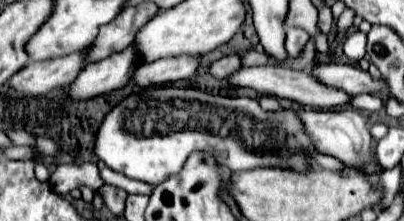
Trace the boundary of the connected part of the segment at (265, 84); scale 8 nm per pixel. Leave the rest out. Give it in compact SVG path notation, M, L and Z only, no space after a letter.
M263 65L263 67L243 67L237 73L233 73L227 79L235 87L251 87L261 93L271 93L289 101L295 101L299 105L309 105L313 109L349 109L353 95L347 95L347 91L339 91L339 87L327 87L321 83L313 73L307 71L295 71L289 67L275 67L275 65Z

